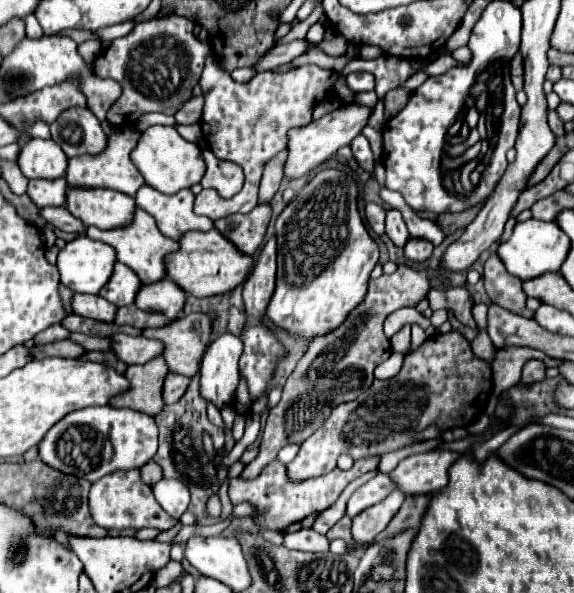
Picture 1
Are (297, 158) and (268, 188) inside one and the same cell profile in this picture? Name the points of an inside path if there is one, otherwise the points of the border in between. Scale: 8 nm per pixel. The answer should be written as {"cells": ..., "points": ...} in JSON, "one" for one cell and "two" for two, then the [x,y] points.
{"cells":"two","points":[[285,177],[284,165],[285,160],[287,160],[288,158],[287,149]]}

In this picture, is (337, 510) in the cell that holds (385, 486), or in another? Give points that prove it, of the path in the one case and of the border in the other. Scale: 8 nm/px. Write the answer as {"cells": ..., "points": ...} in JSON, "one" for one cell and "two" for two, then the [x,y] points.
{"cells":"two","points":[[346,514],[348,501],[354,494],[354,491],[370,481],[370,479],[373,479],[379,472]]}

